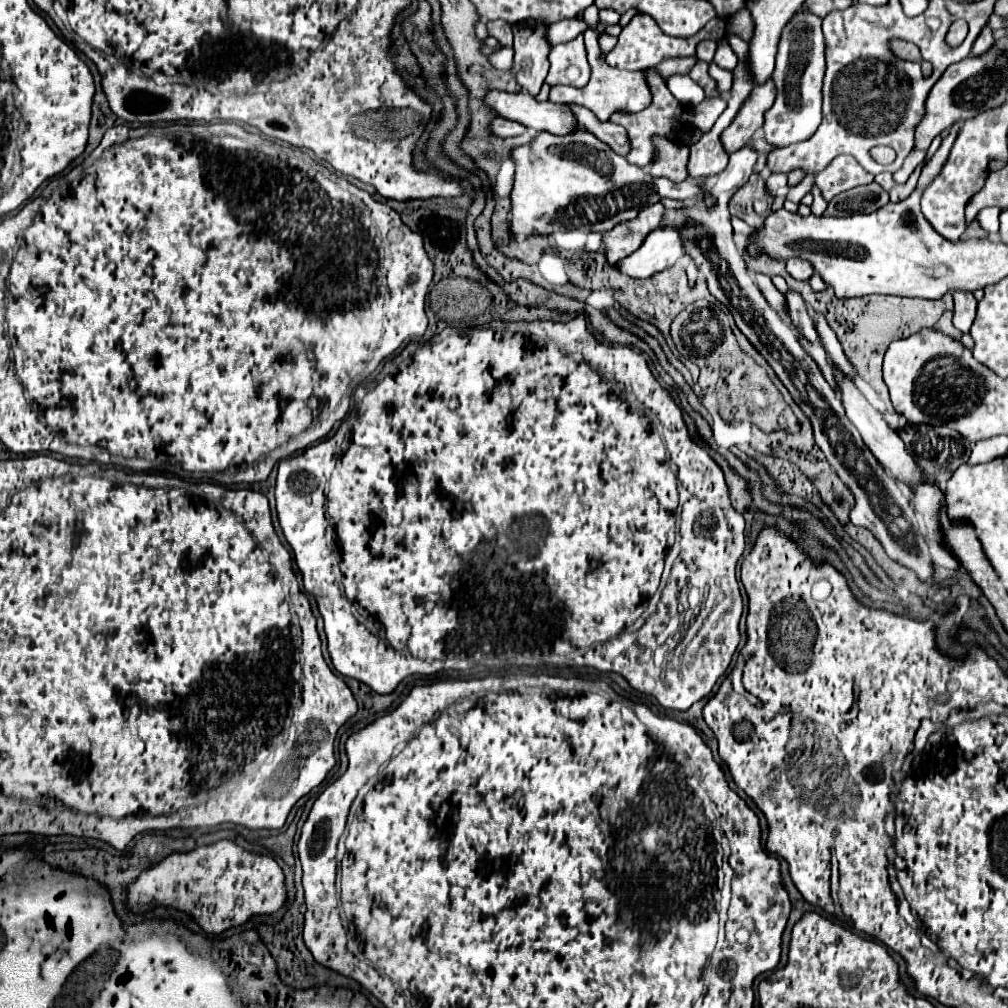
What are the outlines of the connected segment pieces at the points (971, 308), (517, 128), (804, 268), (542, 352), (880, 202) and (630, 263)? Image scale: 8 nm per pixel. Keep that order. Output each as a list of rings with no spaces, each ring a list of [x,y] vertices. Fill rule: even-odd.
[[[955,291],[953,293],[953,301],[953,325],[961,333],[967,333],[976,317],[978,301],[973,293],[963,291]]]
[[[495,117],[495,119],[489,123],[489,135],[501,137],[501,139],[505,139],[505,137],[517,137],[517,135],[521,135],[523,131],[525,131],[523,125],[511,123],[511,121],[501,119],[501,117]]]
[[[789,259],[789,261],[787,261],[787,273],[789,273],[793,279],[807,281],[807,279],[813,275],[813,267],[811,267],[811,263],[807,263],[807,261],[803,261],[803,259]]]
[[[579,315],[579,317],[577,317],[577,319],[573,319],[573,321],[569,321],[569,323],[551,323],[551,321],[533,321],[533,323],[525,323],[525,321],[519,321],[519,323],[505,323],[505,321],[491,321],[491,323],[489,323],[489,325],[485,325],[485,327],[465,327],[465,329],[455,329],[455,327],[447,327],[447,329],[445,329],[445,331],[443,331],[443,333],[439,333],[439,335],[435,335],[435,337],[433,337],[433,339],[429,339],[429,341],[417,341],[417,343],[409,343],[409,345],[407,345],[407,347],[405,347],[405,349],[403,349],[403,351],[401,351],[401,353],[399,353],[399,355],[397,355],[397,357],[395,357],[395,359],[393,359],[393,361],[389,361],[389,363],[385,363],[385,367],[383,367],[383,371],[381,371],[381,377],[379,377],[379,379],[377,379],[377,383],[375,383],[375,387],[371,387],[371,391],[359,391],[359,389],[357,389],[357,401],[355,401],[355,405],[353,405],[353,409],[351,409],[351,411],[349,411],[349,415],[347,415],[347,419],[345,419],[345,421],[343,421],[343,423],[341,423],[341,427],[339,427],[339,431],[337,431],[337,433],[335,433],[335,435],[333,435],[333,437],[329,437],[329,439],[325,439],[325,441],[321,441],[321,443],[315,443],[315,445],[311,445],[311,447],[307,447],[307,449],[305,449],[305,451],[303,451],[303,453],[301,453],[301,455],[295,455],[295,457],[289,457],[289,459],[285,459],[285,461],[281,461],[281,463],[279,463],[279,473],[277,473],[277,487],[275,487],[275,499],[277,499],[277,507],[275,507],[275,509],[277,509],[277,519],[279,519],[279,525],[281,525],[281,529],[283,529],[283,535],[285,535],[285,539],[287,539],[287,543],[289,543],[289,545],[291,545],[291,549],[293,549],[293,557],[295,557],[295,563],[297,563],[297,569],[299,569],[299,571],[301,571],[301,575],[303,575],[303,585],[305,585],[305,591],[307,591],[307,593],[311,593],[311,595],[313,595],[313,597],[315,597],[315,601],[317,601],[317,609],[319,609],[319,613],[321,613],[321,617],[323,617],[323,621],[325,621],[325,635],[327,635],[327,641],[329,641],[329,655],[331,655],[331,661],[333,661],[333,665],[335,665],[335,669],[337,669],[337,671],[339,671],[339,673],[341,673],[341,675],[347,675],[347,677],[353,677],[353,679],[357,679],[357,681],[361,681],[361,683],[365,683],[365,685],[369,685],[369,687],[371,687],[371,689],[373,689],[373,691],[375,691],[375,693],[391,693],[391,691],[393,691],[393,689],[395,689],[395,687],[397,687],[397,685],[399,685],[399,683],[401,683],[401,681],[403,681],[403,679],[405,679],[405,677],[407,677],[407,675],[415,675],[415,673],[419,673],[419,675],[433,675],[433,673],[437,673],[437,671],[445,671],[445,669],[457,669],[457,671],[459,671],[459,669],[469,669],[469,667],[473,667],[473,659],[475,659],[475,665],[477,665],[477,663],[481,663],[481,665],[487,665],[487,667],[491,667],[491,665],[495,665],[495,663],[497,663],[497,665],[499,665],[499,663],[501,663],[501,665],[527,665],[527,667],[535,667],[535,665],[541,665],[541,663],[555,663],[555,661],[561,661],[561,663],[563,663],[563,665],[587,665],[587,667],[593,667],[593,669],[597,669],[597,671],[605,671],[605,673],[609,673],[609,671],[613,671],[613,673],[619,673],[619,675],[623,675],[623,677],[625,677],[625,679],[627,679],[627,681],[629,681],[629,685],[631,685],[631,687],[633,687],[633,689],[637,689],[637,691],[641,691],[641,681],[655,681],[655,685],[653,685],[653,689],[651,689],[651,691],[649,691],[649,693],[651,693],[651,695],[653,695],[653,697],[657,697],[657,701],[659,701],[659,705],[661,705],[661,707],[665,707],[665,709],[679,709],[679,711],[687,711],[687,709],[689,709],[689,707],[691,707],[691,705],[693,705],[693,703],[697,703],[697,701],[701,701],[701,699],[703,699],[703,697],[707,697],[707,695],[709,695],[709,693],[711,693],[711,689],[713,689],[713,687],[715,687],[715,683],[717,683],[717,681],[719,681],[719,677],[721,677],[721,675],[723,675],[723,673],[725,673],[725,671],[727,671],[727,667],[729,667],[729,663],[731,663],[731,657],[733,657],[733,653],[735,653],[735,649],[737,649],[737,648],[738,648],[738,645],[739,645],[739,641],[741,641],[741,635],[739,635],[739,619],[741,619],[741,611],[743,611],[743,603],[741,603],[741,595],[739,595],[739,585],[737,585],[737,577],[735,577],[735,565],[737,565],[737,559],[739,559],[739,557],[741,557],[741,555],[743,555],[743,551],[745,551],[745,535],[743,535],[743,531],[745,531],[745,521],[743,521],[743,517],[741,517],[741,515],[739,515],[739,513],[737,513],[737,511],[735,511],[735,509],[733,509],[733,507],[731,507],[731,503],[729,503],[729,491],[727,491],[727,485],[725,485],[725,479],[723,479],[723,471],[721,471],[721,467],[719,467],[719,465],[717,465],[717,463],[715,463],[715,461],[713,461],[713,459],[711,459],[711,457],[709,457],[709,453],[707,453],[707,451],[701,451],[701,447],[699,447],[699,445],[695,445],[695,443],[693,443],[693,441],[691,441],[691,439],[689,439],[689,433],[687,433],[687,427],[685,427],[685,421],[683,421],[683,415],[681,415],[681,409],[679,409],[679,407],[677,407],[677,405],[675,405],[675,401],[673,401],[673,399],[671,399],[671,395],[669,395],[669,393],[667,393],[667,391],[665,391],[665,389],[663,389],[663,387],[661,387],[661,385],[659,385],[659,383],[657,383],[657,381],[655,381],[655,377],[653,377],[653,375],[651,375],[651,371],[649,371],[649,367],[647,367],[647,361],[645,361],[645,355],[643,355],[643,353],[641,353],[641,351],[637,351],[637,349],[631,349],[631,347],[621,347],[621,345],[619,345],[619,347],[611,347],[611,345],[601,345],[601,343],[597,343],[597,341],[595,341],[595,337],[593,337],[593,335],[591,335],[591,333],[589,333],[589,331],[587,331],[587,325],[585,325],[585,317],[583,317],[583,315]],[[349,423],[351,423],[351,435],[347,435],[347,443],[343,443],[343,451],[341,451],[341,441],[343,441],[343,437],[345,437],[345,433],[349,433]],[[679,501],[683,501],[683,503],[681,503],[681,507],[683,507],[683,513],[681,513],[681,541],[679,541],[679,540],[676,540],[676,542],[675,542],[675,544],[674,544],[674,545],[673,545],[673,546],[672,546],[672,548],[671,548],[671,549],[670,549],[670,550],[669,550],[669,551],[668,551],[668,552],[667,552],[667,553],[666,553],[666,556],[665,556],[665,551],[667,551],[667,547],[669,547],[669,545],[671,545],[671,539],[673,539],[673,537],[675,537],[675,533],[673,533],[673,523],[675,523],[675,509],[677,509],[677,505],[679,505]],[[681,582],[683,582],[683,587],[689,587],[689,589],[691,589],[691,587],[695,587],[695,589],[697,589],[697,591],[699,591],[699,613],[697,613],[697,617],[695,617],[695,621],[693,621],[693,625],[691,625],[691,631],[689,631],[689,633],[687,633],[687,635],[685,635],[685,639],[683,639],[683,641],[681,641],[681,643],[679,643],[679,645],[677,645],[677,647],[675,647],[675,651],[673,651],[673,655],[671,655],[671,659],[669,659],[669,661],[667,661],[667,671],[666,671],[666,667],[664,667],[664,661],[665,661],[665,659],[666,659],[666,657],[667,657],[667,655],[668,655],[668,653],[669,653],[669,652],[670,652],[670,651],[671,651],[671,650],[673,650],[673,649],[671,649],[671,648],[670,648],[670,647],[669,647],[669,646],[668,646],[668,645],[665,645],[665,643],[661,643],[661,642],[660,642],[660,640],[659,640],[659,636],[660,636],[660,634],[662,634],[662,632],[663,632],[663,631],[662,631],[662,630],[664,630],[664,628],[665,628],[665,626],[666,626],[666,625],[667,625],[667,623],[668,623],[668,622],[669,622],[669,618],[671,618],[671,617],[672,617],[672,616],[673,616],[673,615],[677,615],[677,614],[678,614],[678,610],[677,610],[677,608],[678,608],[678,593],[679,593],[679,590],[680,590],[680,587],[679,587],[679,586],[681,586],[681,584],[682,584],[682,583],[681,583]],[[499,601],[501,601],[501,603],[503,603],[503,613],[501,613],[501,611],[497,611],[497,609],[495,609],[495,603],[499,603]],[[641,611],[645,611],[645,612],[644,612],[644,614],[643,614],[643,615],[642,615],[642,618],[643,618],[643,619],[646,619],[646,618],[647,618],[647,617],[648,617],[648,616],[650,616],[650,615],[651,615],[651,614],[653,614],[653,613],[654,613],[654,612],[656,612],[656,613],[654,613],[654,614],[653,614],[653,615],[652,615],[652,617],[648,617],[648,618],[647,618],[647,619],[646,619],[646,620],[645,620],[645,623],[644,623],[644,624],[643,624],[643,626],[642,626],[642,627],[641,627],[641,628],[640,628],[640,629],[639,629],[639,627],[640,627],[640,626],[637,626],[637,625],[634,625],[634,626],[633,626],[633,627],[632,627],[632,626],[630,626],[630,627],[629,627],[629,625],[633,625],[633,623],[635,623],[635,619],[637,619],[637,617],[641,617]],[[615,615],[617,615],[617,627],[619,627],[619,633],[621,633],[621,631],[623,631],[623,629],[625,629],[625,627],[628,627],[628,628],[626,628],[626,629],[631,629],[631,630],[637,630],[637,629],[639,629],[639,630],[637,630],[637,631],[636,631],[636,632],[634,632],[634,633],[632,633],[632,634],[620,634],[620,635],[619,635],[619,636],[618,636],[618,637],[617,637],[617,638],[615,638]]]
[[[873,181],[869,185],[853,187],[849,191],[835,195],[825,209],[825,215],[843,217],[843,215],[855,215],[855,213],[871,213],[887,203],[889,203],[889,195]]]
[[[659,227],[645,237],[643,245],[637,251],[619,259],[615,267],[633,279],[651,277],[653,273],[673,265],[683,253],[685,249],[679,233],[671,227]]]

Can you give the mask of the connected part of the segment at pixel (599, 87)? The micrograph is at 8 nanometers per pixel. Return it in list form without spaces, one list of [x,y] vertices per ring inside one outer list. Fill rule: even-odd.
[[[587,35],[585,39],[585,49],[587,49],[587,57],[589,57],[589,65],[591,65],[591,79],[583,89],[575,89],[575,87],[551,87],[549,93],[549,101],[555,103],[577,103],[583,105],[587,109],[591,109],[595,113],[597,119],[607,121],[609,115],[613,111],[626,110],[633,114],[640,112],[651,105],[651,87],[647,83],[647,77],[643,71],[628,71],[620,69],[611,69],[603,63],[599,63],[599,43],[597,43],[597,35]]]

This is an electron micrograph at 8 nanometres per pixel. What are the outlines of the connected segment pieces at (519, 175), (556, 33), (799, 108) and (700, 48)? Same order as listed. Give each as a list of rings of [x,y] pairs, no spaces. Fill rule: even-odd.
[[[585,129],[573,131],[571,135],[551,135],[541,131],[527,145],[517,145],[511,149],[511,159],[515,163],[515,183],[511,189],[511,217],[509,233],[517,235],[549,235],[559,229],[579,229],[583,227],[589,233],[605,233],[613,229],[619,221],[633,219],[639,209],[657,203],[661,197],[671,197],[677,201],[697,197],[705,185],[707,177],[687,177],[681,183],[675,183],[667,177],[655,179],[645,169],[631,165],[625,157],[617,155],[607,147],[607,143],[595,139],[595,135]]]
[[[575,17],[575,19],[563,19],[559,23],[553,23],[549,29],[547,29],[547,41],[551,47],[559,45],[559,43],[567,43],[571,39],[575,39],[579,33],[583,33],[587,29],[585,21]]]
[[[799,9],[783,27],[777,45],[777,63],[771,75],[775,83],[775,103],[765,113],[765,141],[773,147],[787,147],[809,139],[821,123],[821,85],[825,73],[825,37],[821,31],[821,17]]]
[[[705,39],[703,43],[699,43],[699,45],[697,45],[697,59],[705,61],[705,63],[711,63],[713,53],[715,53],[715,47],[717,47],[717,43],[715,43],[715,41]]]

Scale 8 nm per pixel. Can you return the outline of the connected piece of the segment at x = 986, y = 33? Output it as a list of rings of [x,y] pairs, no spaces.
[[[985,25],[983,31],[979,33],[979,37],[975,39],[971,53],[973,53],[973,55],[981,55],[981,53],[985,53],[991,45],[993,45],[993,35],[991,35],[991,29]]]

